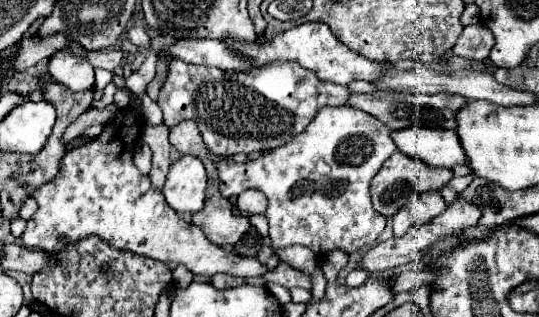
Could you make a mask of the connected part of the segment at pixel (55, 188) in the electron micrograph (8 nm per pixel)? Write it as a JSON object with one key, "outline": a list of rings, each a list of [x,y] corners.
{"outline":[[[127,107],[127,109],[119,109],[117,117],[109,121],[95,139],[67,151],[65,157],[61,159],[59,173],[51,181],[43,183],[41,187],[29,193],[37,201],[39,209],[25,225],[25,231],[21,235],[23,245],[31,249],[41,249],[41,251],[61,251],[69,243],[77,243],[79,239],[85,239],[89,235],[101,235],[101,239],[105,239],[111,247],[127,249],[137,255],[151,257],[155,261],[163,261],[169,265],[185,265],[195,275],[211,277],[215,273],[229,273],[233,277],[243,277],[243,279],[263,277],[269,271],[267,265],[263,265],[259,259],[241,257],[237,253],[225,251],[223,247],[209,243],[209,239],[199,227],[183,221],[165,203],[165,197],[161,195],[161,191],[157,191],[151,185],[149,175],[143,175],[133,165],[133,147],[137,145],[139,135],[141,135],[141,127],[137,123],[137,115]]]}

